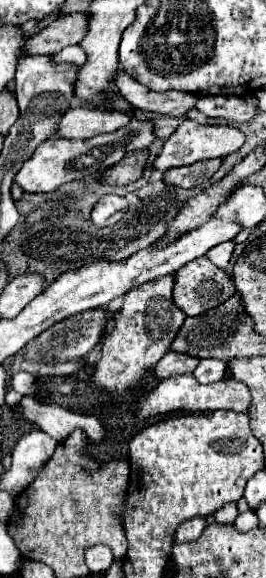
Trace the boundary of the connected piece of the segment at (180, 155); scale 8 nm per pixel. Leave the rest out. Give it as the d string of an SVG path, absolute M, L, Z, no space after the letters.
M185 119L177 127L177 131L165 141L161 153L157 155L157 159L151 165L151 171L165 173L167 169L181 167L181 165L191 165L191 163L197 163L197 161L203 161L203 159L225 157L225 155L237 151L243 143L245 143L245 135L233 125L199 125L197 121Z

